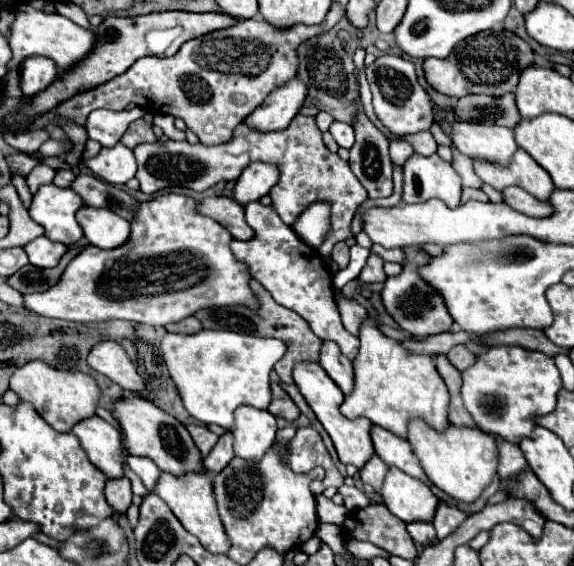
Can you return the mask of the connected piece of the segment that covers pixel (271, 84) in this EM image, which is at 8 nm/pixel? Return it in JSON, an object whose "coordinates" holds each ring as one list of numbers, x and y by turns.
{"coordinates":[[237,21,237,25,183,43,173,57,137,59,125,75,61,103,57,107,57,117,85,127,91,111,101,107,121,111,133,103,147,113,181,117,203,145,219,145,231,139,233,129,253,113,273,89,293,79,299,65,297,47,305,39,319,35,321,29,323,25,275,29,265,21]]}

